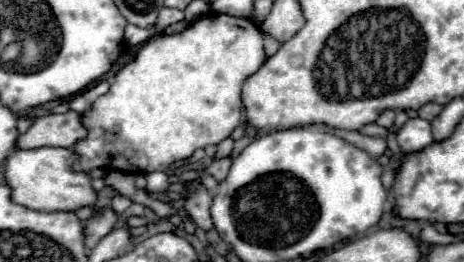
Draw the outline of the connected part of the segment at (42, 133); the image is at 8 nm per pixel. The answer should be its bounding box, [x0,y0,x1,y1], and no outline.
[16,111,88,149]

